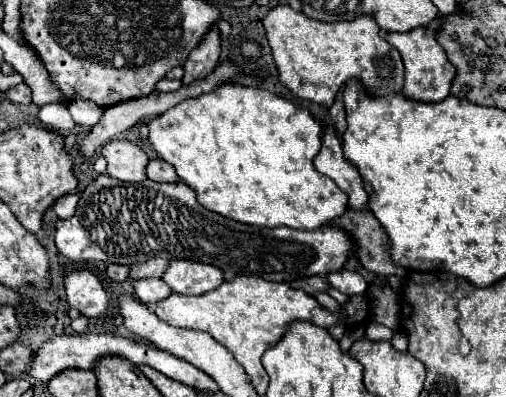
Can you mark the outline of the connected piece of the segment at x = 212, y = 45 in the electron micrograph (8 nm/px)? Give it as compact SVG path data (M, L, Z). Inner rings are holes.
M215 26L201 40L201 44L187 56L187 60L183 64L185 76L181 78L183 86L189 86L191 82L195 82L195 80L205 78L207 74L211 74L213 68L219 62L219 52L221 52L221 40L219 40L219 30Z

